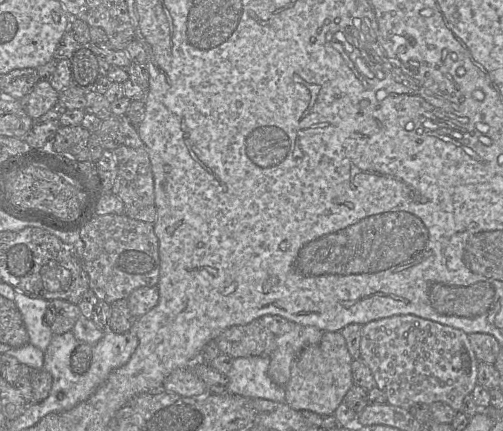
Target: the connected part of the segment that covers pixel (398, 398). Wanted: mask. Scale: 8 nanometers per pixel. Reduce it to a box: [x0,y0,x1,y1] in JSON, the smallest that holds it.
[360,315,479,412]

